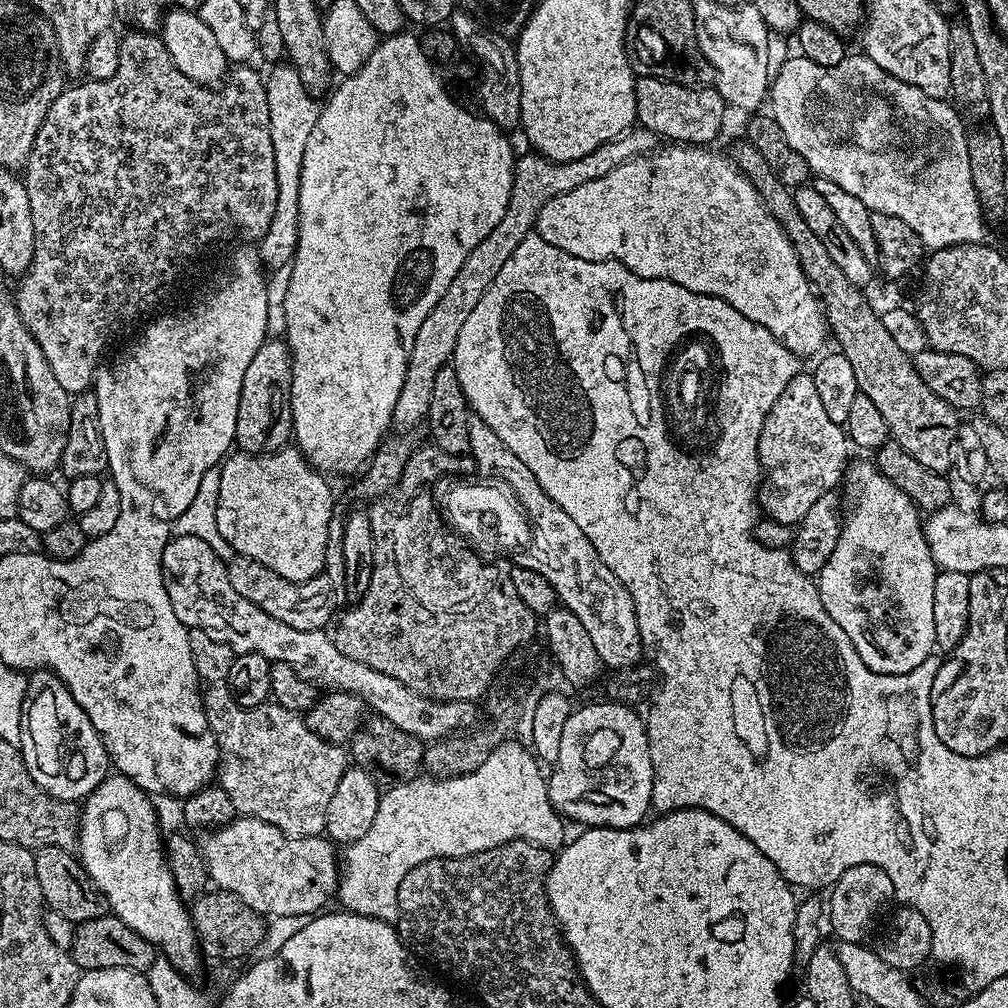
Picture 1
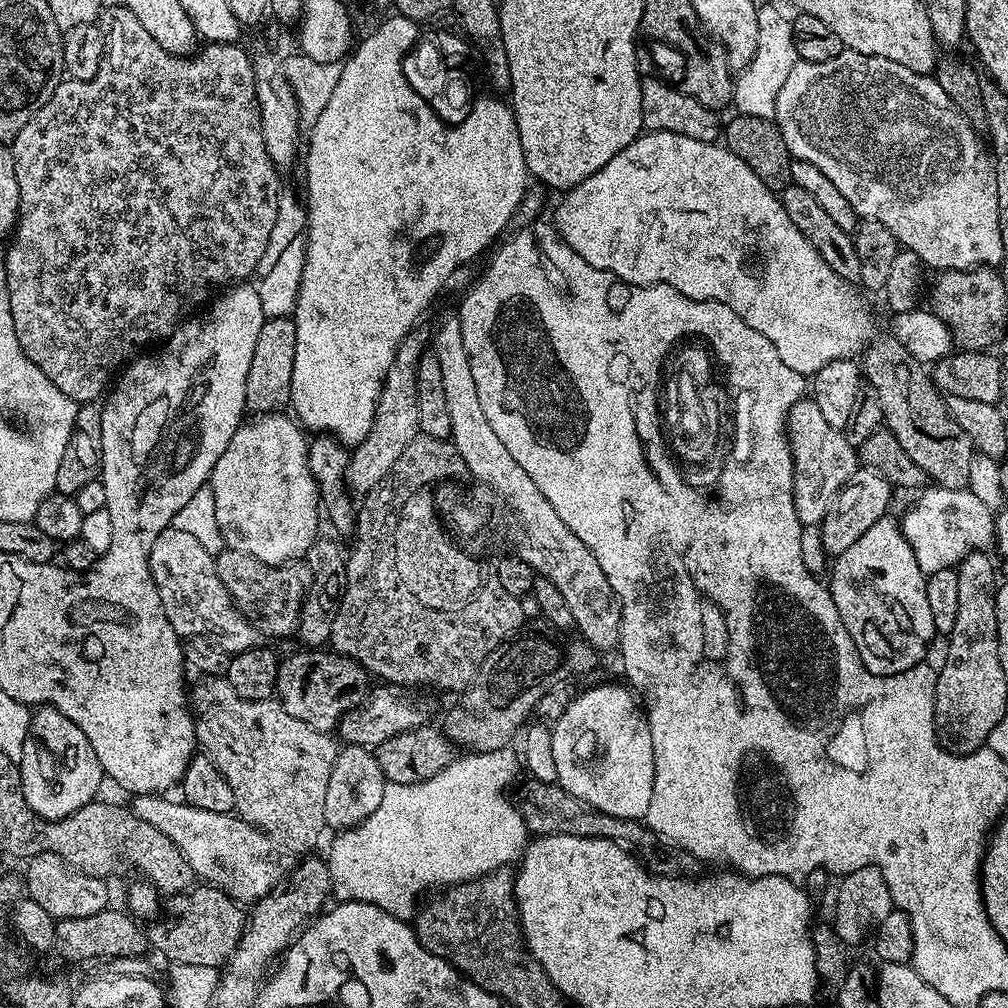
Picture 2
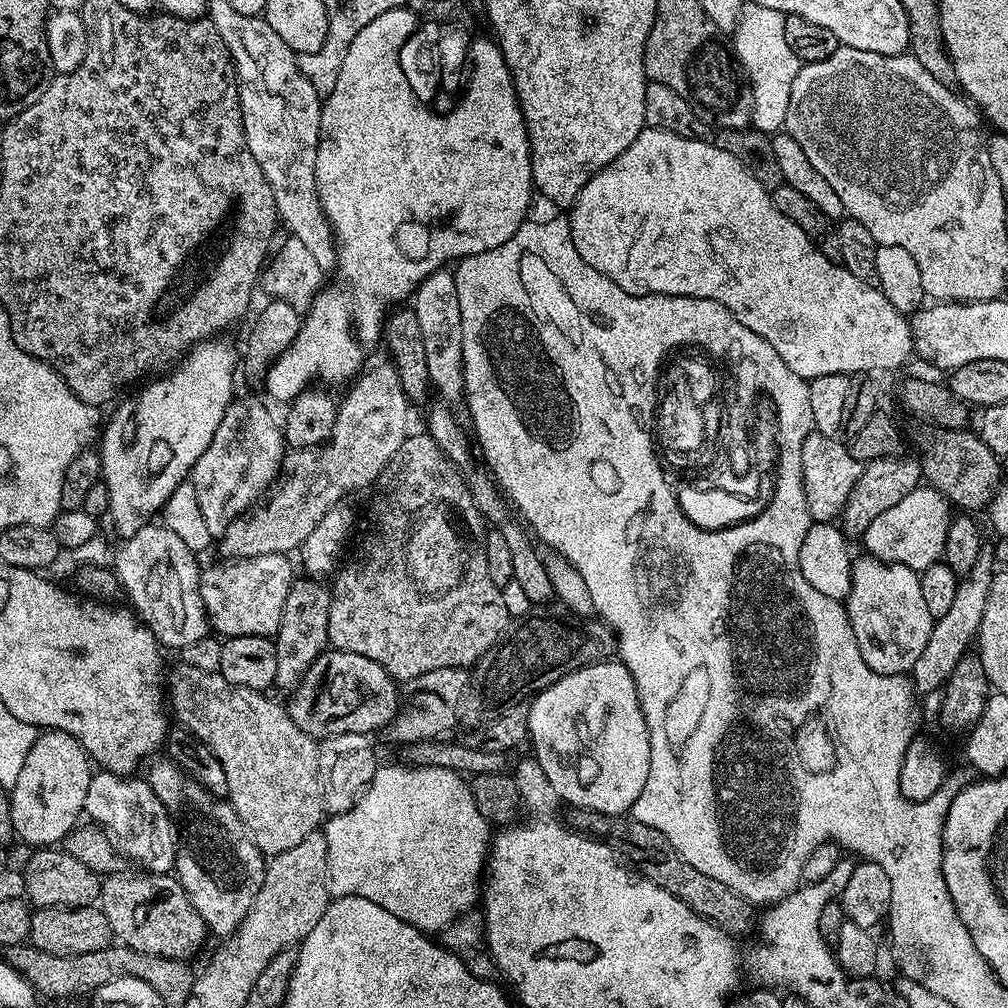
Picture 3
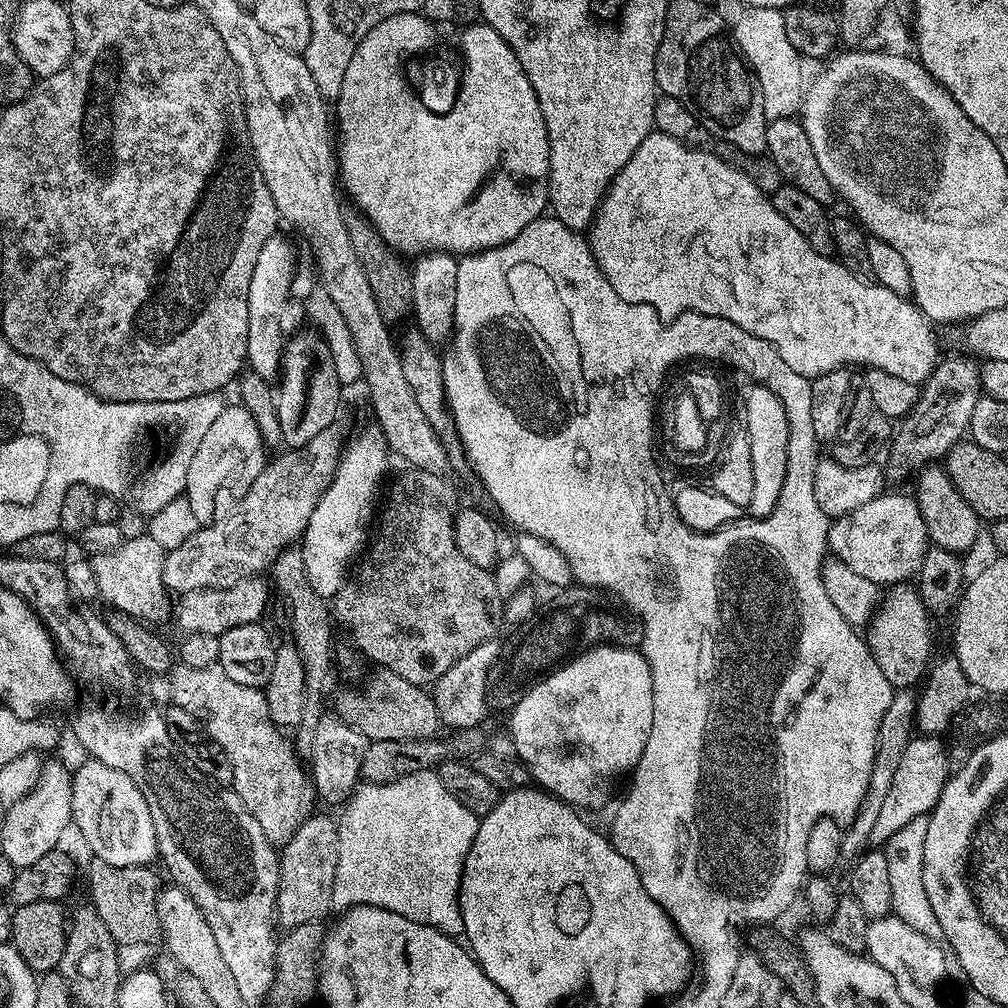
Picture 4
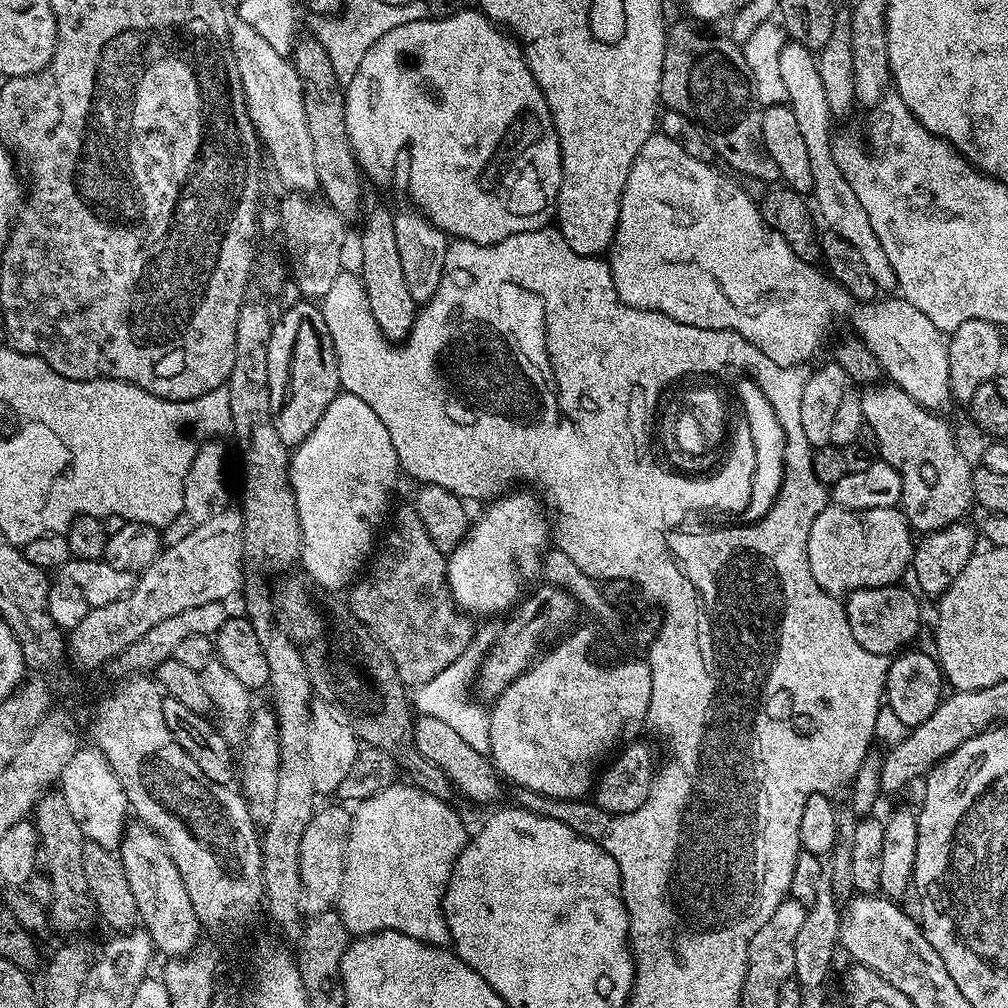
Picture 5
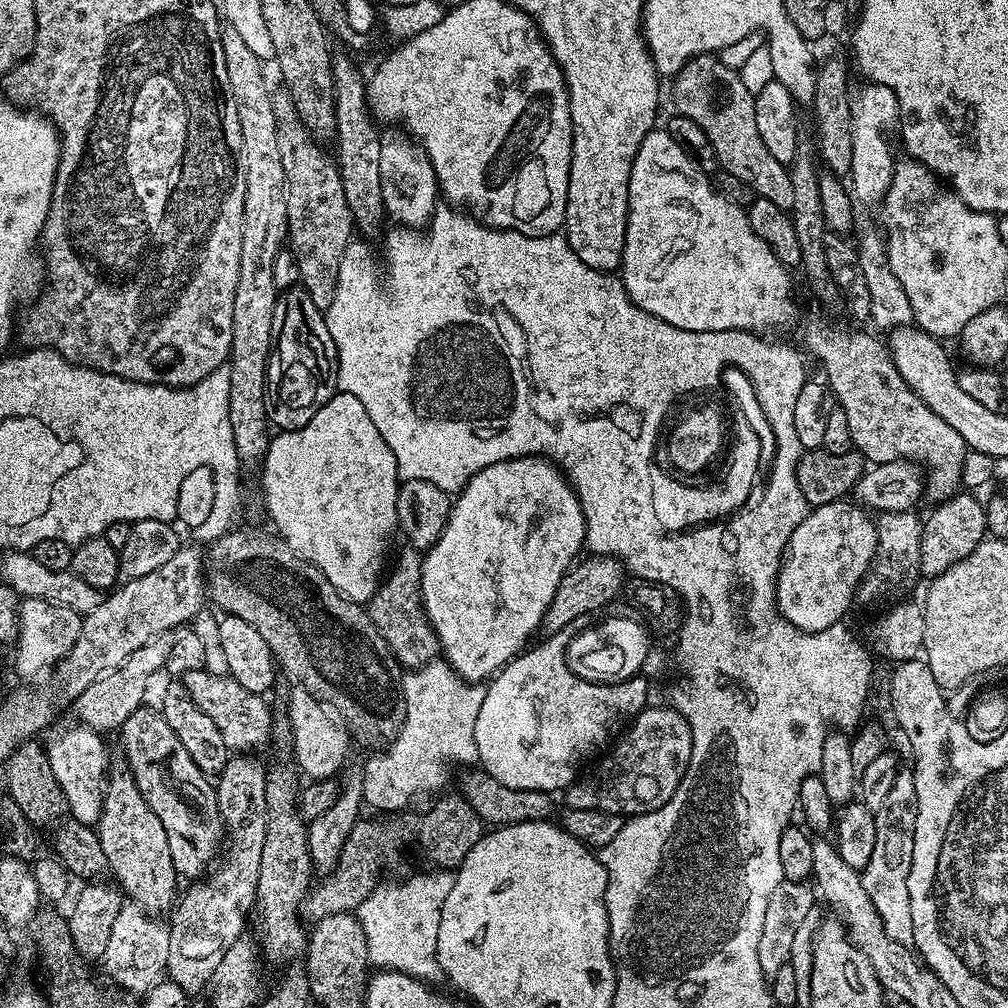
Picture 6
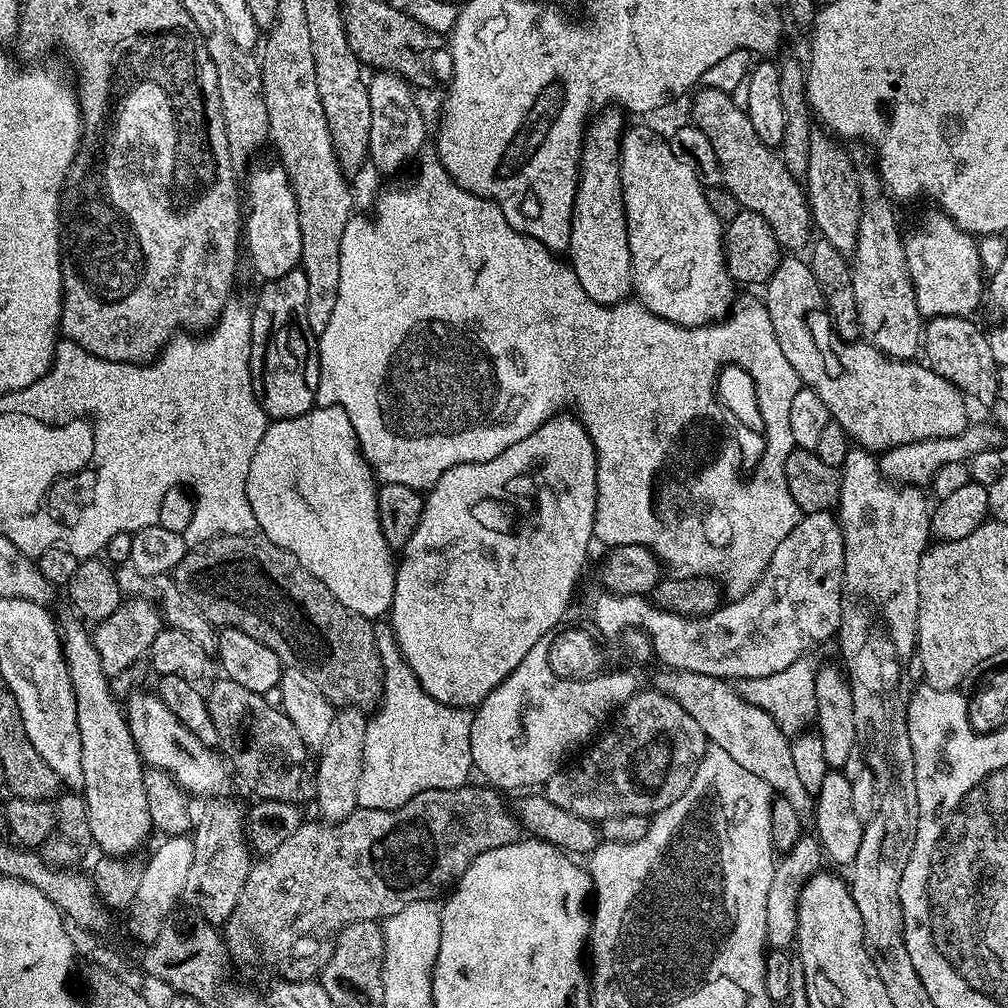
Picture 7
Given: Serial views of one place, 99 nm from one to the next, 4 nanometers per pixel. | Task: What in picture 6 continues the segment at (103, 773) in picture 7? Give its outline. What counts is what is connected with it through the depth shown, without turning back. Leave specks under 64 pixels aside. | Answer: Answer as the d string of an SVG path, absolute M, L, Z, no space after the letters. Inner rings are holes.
M113 767L106 777L102 814L98 825L108 872L116 875L115 883L129 901L139 904L149 914L161 914L164 911L167 913L178 900L178 877L174 862L170 858L170 842L158 814L154 814L146 798L142 798L127 767L119 767Z

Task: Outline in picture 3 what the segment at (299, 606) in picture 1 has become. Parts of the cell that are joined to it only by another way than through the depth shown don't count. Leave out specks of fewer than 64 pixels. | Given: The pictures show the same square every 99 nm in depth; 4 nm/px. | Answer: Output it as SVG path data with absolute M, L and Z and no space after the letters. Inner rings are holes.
M275 552L241 560L228 558L223 561L225 564L216 564L213 568L205 567L200 573L200 597L204 603L204 610L208 613L209 625L224 638L229 636L275 637L276 631L282 626L282 614L286 610L286 594L290 594L290 586L294 579L292 564L288 560L291 559L285 553Z

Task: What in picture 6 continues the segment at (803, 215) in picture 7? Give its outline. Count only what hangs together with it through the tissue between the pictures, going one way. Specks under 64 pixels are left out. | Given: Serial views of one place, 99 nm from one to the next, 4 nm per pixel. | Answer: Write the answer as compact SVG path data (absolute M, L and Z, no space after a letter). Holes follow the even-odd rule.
M719 55L695 56L676 73L671 84L672 104L676 107L673 109L702 126L714 146L719 167L749 184L759 199L790 210L794 206L794 189L790 186L788 168L771 156L762 138L758 138L758 126L754 123L756 97L740 81L739 71L723 65Z

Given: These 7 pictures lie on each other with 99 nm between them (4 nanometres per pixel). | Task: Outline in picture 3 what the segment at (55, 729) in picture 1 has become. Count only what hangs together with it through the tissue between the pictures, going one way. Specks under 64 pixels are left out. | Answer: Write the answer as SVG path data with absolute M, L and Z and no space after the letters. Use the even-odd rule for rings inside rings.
M41 731L34 746L30 746L30 754L26 754L26 766L22 766L18 782L10 790L13 833L17 837L21 836L26 843L32 844L31 846L59 845L68 833L77 827L79 820L76 819L84 812L86 792L90 790L93 775L94 768L90 763L90 757L75 738L65 732Z

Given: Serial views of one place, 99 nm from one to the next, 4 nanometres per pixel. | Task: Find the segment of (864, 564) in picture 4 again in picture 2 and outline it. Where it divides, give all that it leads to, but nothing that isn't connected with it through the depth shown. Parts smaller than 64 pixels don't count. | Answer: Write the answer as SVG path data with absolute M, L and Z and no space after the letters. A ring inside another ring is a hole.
M939 486L925 487L917 496L920 497L909 506L908 513L905 514L904 520L899 521L899 526L906 542L910 544L910 550L914 550L914 558L918 562L918 566L926 574L955 568L969 550L988 550L993 547L994 512L993 509L986 506L986 502L982 502L982 498L977 498L967 488L942 488Z

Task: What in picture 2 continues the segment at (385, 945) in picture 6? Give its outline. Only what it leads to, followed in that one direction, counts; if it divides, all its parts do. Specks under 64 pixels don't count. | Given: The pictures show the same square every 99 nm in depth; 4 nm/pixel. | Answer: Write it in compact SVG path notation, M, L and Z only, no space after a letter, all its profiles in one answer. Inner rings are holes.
M511 747L499 748L493 752L473 752L471 754L461 755L452 761L450 766L446 766L446 770L442 770L438 774L434 774L434 778L426 778L417 784L389 784L385 783L384 793L382 794L382 803L378 806L378 810L374 810L374 814L370 814L370 818L366 818L356 828L346 828L335 833L336 836L332 840L332 845L328 848L328 856L326 855L326 863L330 870L330 878L332 879L332 896L337 901L357 900L363 904L373 904L382 910L386 910L386 914L390 914L394 918L405 922L411 921L418 911L418 903L416 899L423 894L427 888L436 888L432 890L443 890L454 884L465 884L467 880L477 880L480 876L485 876L488 872L494 872L497 868L503 868L511 865L523 853L526 845L530 840L530 833L527 826L523 822L523 816L517 805L504 797L504 791L508 787L517 783L516 771L521 771L522 764L512 753Z

